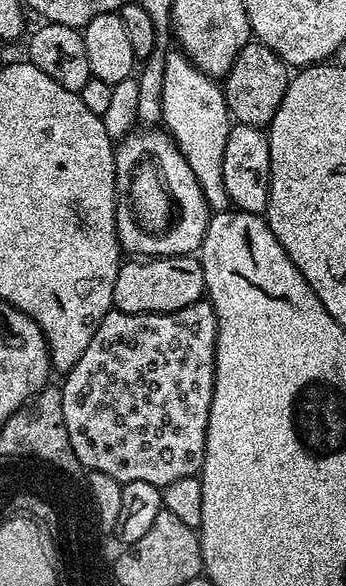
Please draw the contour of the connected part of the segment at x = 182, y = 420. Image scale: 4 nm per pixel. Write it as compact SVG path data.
M204 298L185 306L185 310L176 312L154 312L153 314L125 314L124 312L109 311L97 326L97 334L89 342L85 354L73 370L69 370L62 377L61 391L63 401L61 410L65 414L65 430L69 430L69 442L72 455L85 469L100 472L116 480L119 485L129 482L149 482L154 488L163 489L181 478L198 477L203 466L205 454L205 438L207 437L207 423L209 422L209 406L213 402L213 386L215 385L215 343L217 342L217 318L211 301Z

